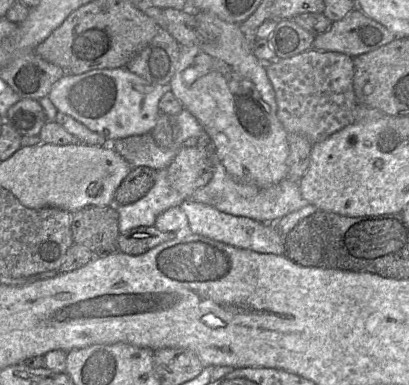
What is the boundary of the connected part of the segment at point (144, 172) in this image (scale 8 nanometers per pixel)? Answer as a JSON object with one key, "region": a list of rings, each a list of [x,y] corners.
{"region":[[[134,167],[116,190],[114,205],[130,204],[145,196],[154,185],[155,174],[149,167]]]}

